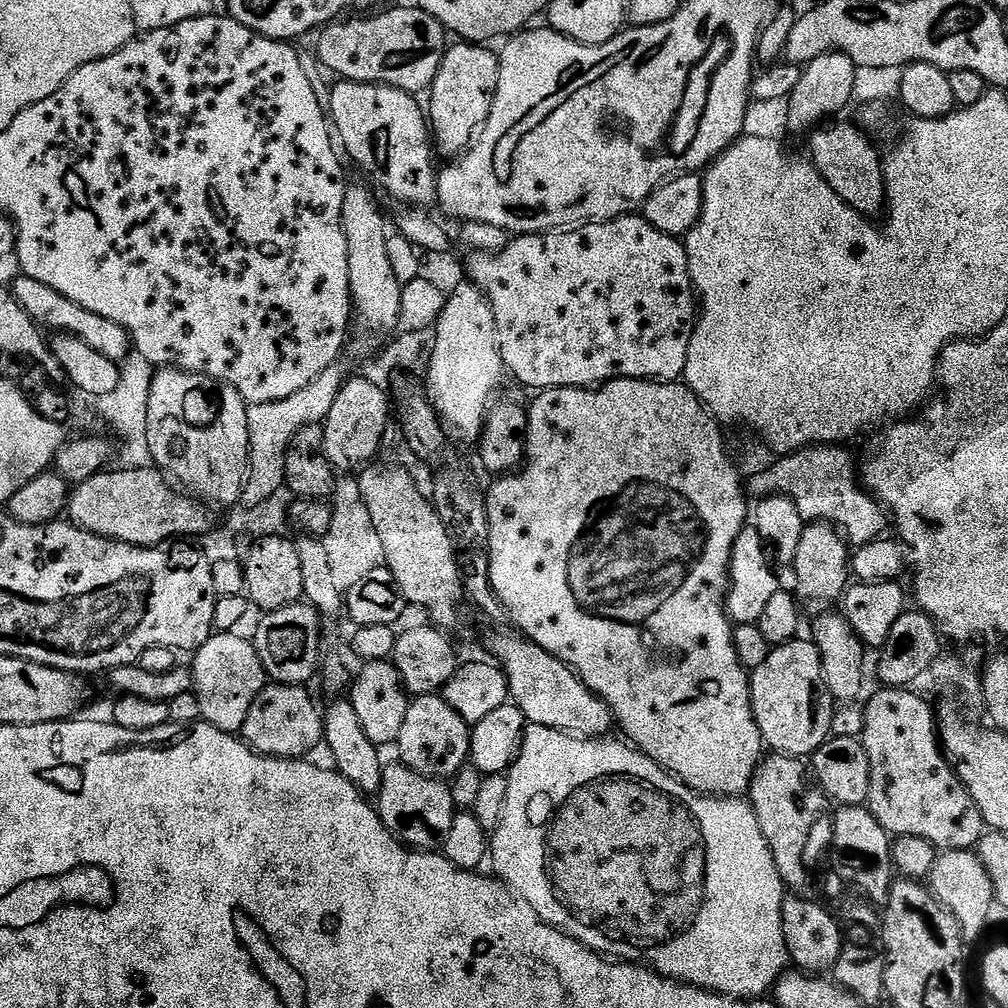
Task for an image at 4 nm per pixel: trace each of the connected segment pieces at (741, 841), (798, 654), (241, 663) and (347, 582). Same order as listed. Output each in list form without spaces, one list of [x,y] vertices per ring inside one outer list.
[[[529,724],[524,729],[520,756],[506,773],[506,810],[502,814],[502,822],[490,836],[490,865],[497,872],[493,873],[523,903],[530,905],[545,924],[605,957],[620,962],[639,962],[669,980],[679,980],[681,984],[704,988],[708,992],[719,992],[733,1000],[755,1000],[771,993],[790,964],[782,930],[786,889],[751,803],[744,798],[721,798],[693,792],[687,784],[658,767],[639,748],[624,744],[615,744],[612,738],[581,740],[578,736],[567,736],[553,728]]]
[[[797,638],[785,644],[775,645],[766,662],[762,662],[762,666],[751,669],[750,672],[752,709],[761,738],[773,753],[797,758],[811,757],[812,753],[817,752],[824,741],[832,736],[831,720],[834,713],[834,699],[824,684],[819,648],[811,639],[804,639]]]
[[[231,630],[217,631],[200,648],[196,649],[191,660],[192,691],[198,698],[203,723],[214,726],[223,732],[239,733],[246,722],[246,714],[250,714],[250,706],[254,702],[254,698],[258,698],[258,694],[266,686],[264,667],[256,653],[255,643],[246,638],[238,638]]]
[[[350,476],[341,477],[336,483],[330,506],[333,510],[330,530],[322,538],[322,543],[335,588],[346,594],[363,576],[383,567],[382,542],[379,541],[378,530],[371,521],[366,504],[362,502],[360,483],[357,479]]]

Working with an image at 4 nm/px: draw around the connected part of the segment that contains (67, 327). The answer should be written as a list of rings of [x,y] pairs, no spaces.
[[[21,275],[19,279],[16,285],[11,285],[10,291],[22,306],[22,310],[26,310],[26,314],[30,314],[30,318],[36,321],[41,329],[56,328],[52,330],[57,333],[69,332],[71,336],[82,338],[86,346],[98,350],[98,354],[117,362],[123,362],[133,354],[132,337],[125,328],[118,326],[118,322],[110,322],[110,318],[102,318],[102,314],[94,314],[78,306],[78,302],[70,302],[70,298],[58,294],[58,290],[50,290],[50,286],[42,282],[34,282],[34,278]]]

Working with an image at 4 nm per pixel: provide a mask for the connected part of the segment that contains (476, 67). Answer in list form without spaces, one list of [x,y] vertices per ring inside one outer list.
[[[456,42],[456,45],[449,47],[447,51],[445,51],[444,57],[442,58],[442,66],[438,66],[438,74],[434,78],[434,82],[432,83],[432,87],[430,89],[430,95],[426,100],[426,116],[430,121],[430,132],[434,137],[434,148],[437,153],[440,152],[444,156],[452,156],[448,158],[456,158],[461,154],[468,151],[470,145],[473,143],[474,137],[483,129],[484,124],[488,121],[488,115],[490,114],[490,110],[492,109],[492,103],[494,102],[494,98],[496,97],[496,87],[498,86],[498,74],[500,73],[500,58],[499,55],[495,51],[491,52],[491,47],[481,46],[478,44],[469,44],[467,42]]]

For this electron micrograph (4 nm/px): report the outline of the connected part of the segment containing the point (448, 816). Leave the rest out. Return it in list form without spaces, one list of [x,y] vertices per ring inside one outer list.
[[[403,762],[395,763],[387,765],[382,774],[378,793],[380,821],[401,844],[413,850],[434,852],[443,849],[458,811],[449,785],[443,780],[431,780],[429,776],[410,770]]]

